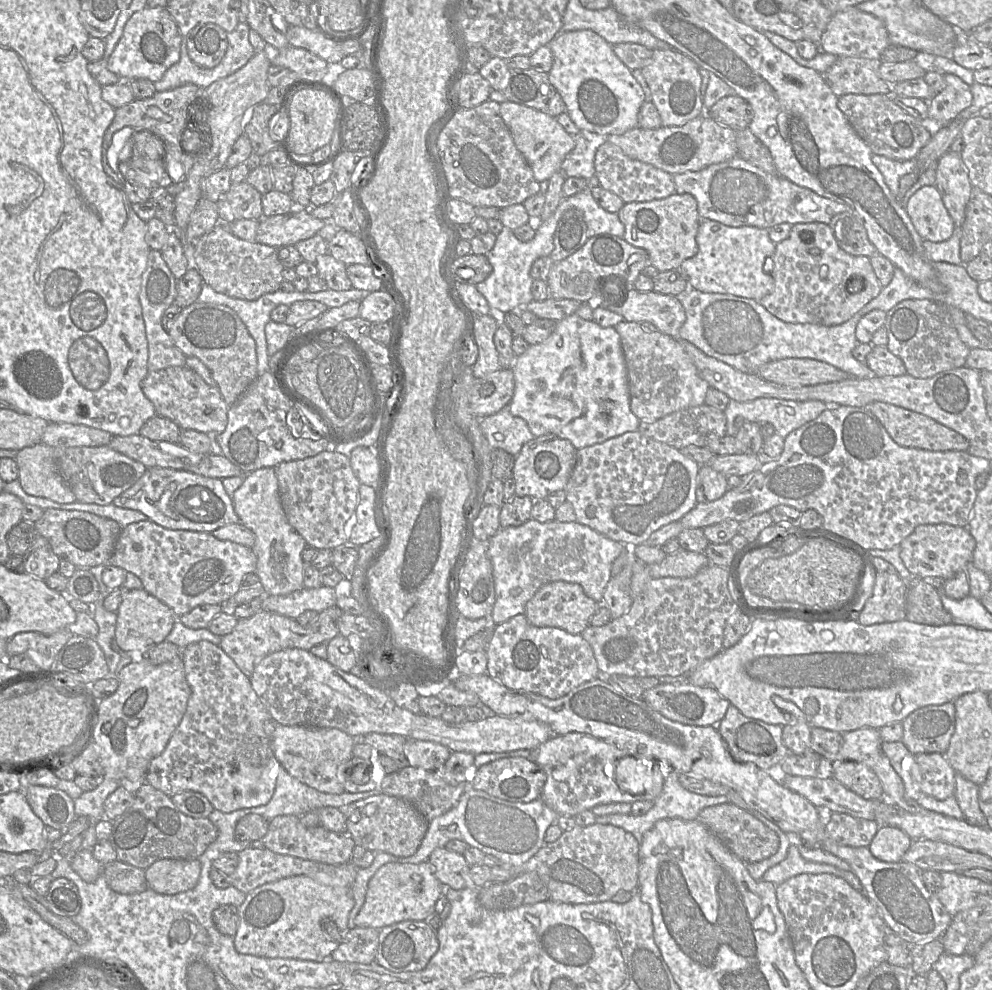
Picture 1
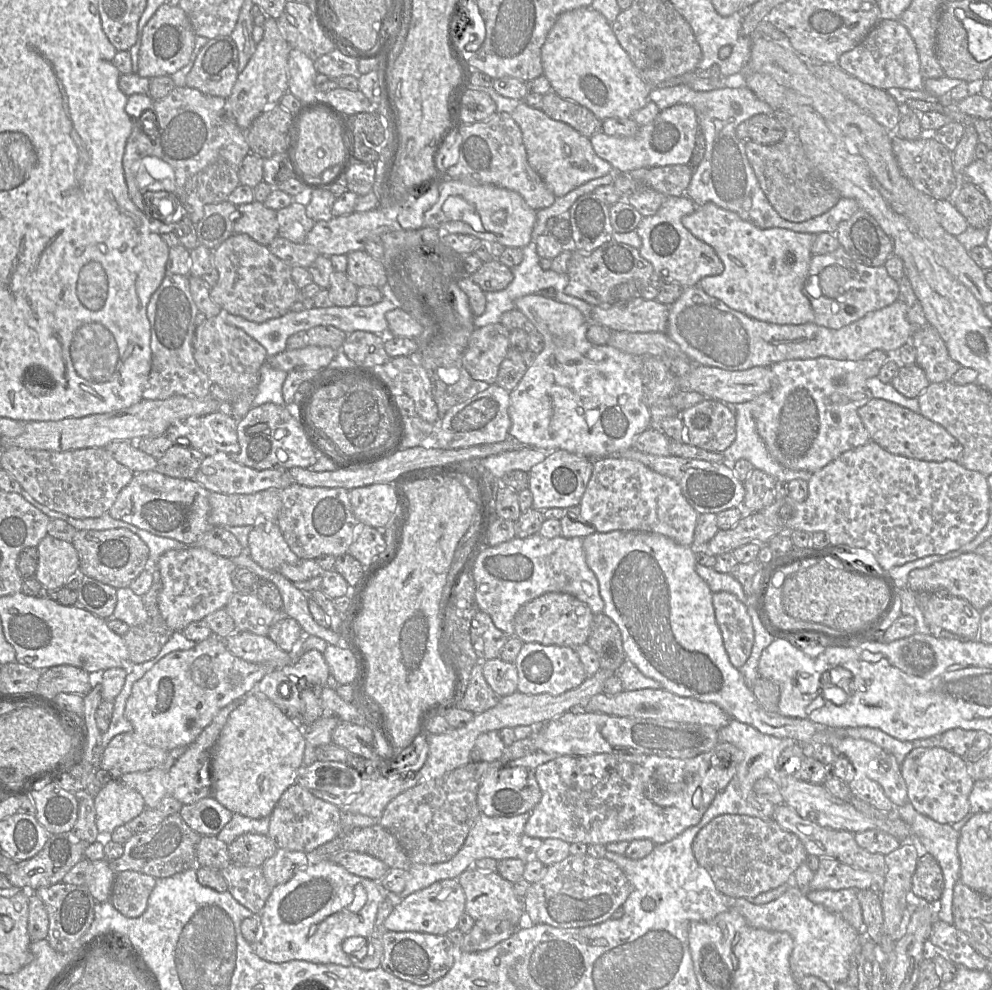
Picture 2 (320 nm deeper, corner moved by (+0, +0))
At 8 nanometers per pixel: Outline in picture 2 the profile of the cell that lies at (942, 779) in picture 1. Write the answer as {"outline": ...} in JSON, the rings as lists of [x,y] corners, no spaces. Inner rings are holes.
{"outline":[[[940,746],[916,747],[901,764],[901,773],[907,786],[908,800],[922,815],[941,824],[953,824],[970,812],[969,795],[975,781],[964,757]]]}

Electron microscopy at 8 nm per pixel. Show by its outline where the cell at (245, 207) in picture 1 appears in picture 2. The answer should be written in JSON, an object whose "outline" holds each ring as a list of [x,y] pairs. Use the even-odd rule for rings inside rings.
{"outline":[[[254,200],[237,206],[234,233],[245,233],[256,242],[268,246],[278,236],[276,211]]]}

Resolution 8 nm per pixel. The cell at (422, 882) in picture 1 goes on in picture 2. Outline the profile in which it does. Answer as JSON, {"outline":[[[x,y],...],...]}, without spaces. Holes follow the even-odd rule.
{"outline":[[[445,879],[413,892],[397,900],[393,910],[384,921],[386,931],[416,931],[446,935],[457,928],[460,917],[465,913],[465,893],[457,879]]]}

